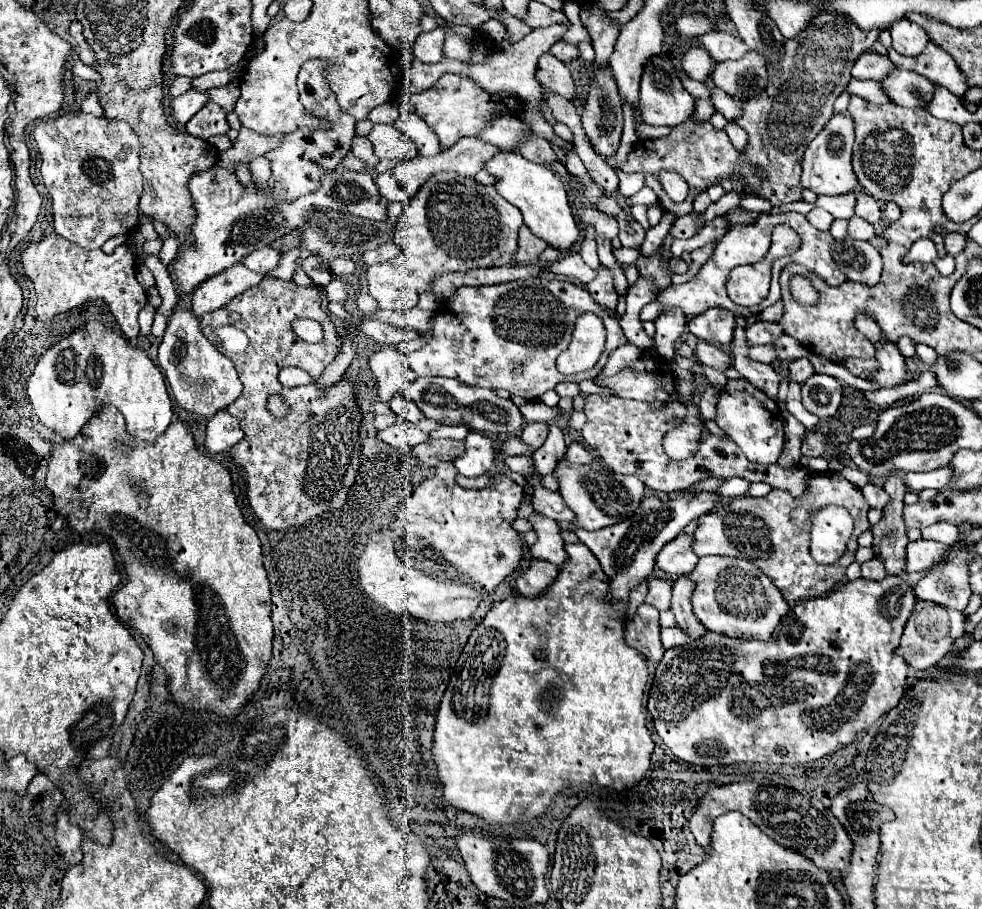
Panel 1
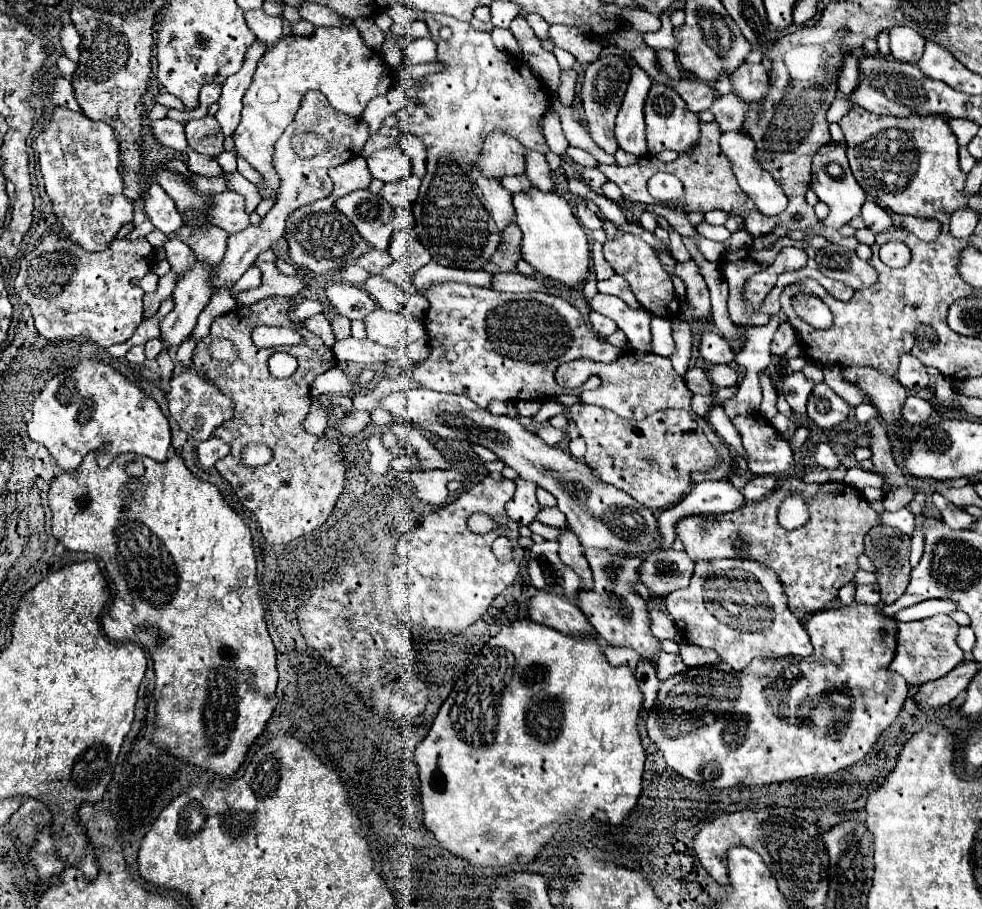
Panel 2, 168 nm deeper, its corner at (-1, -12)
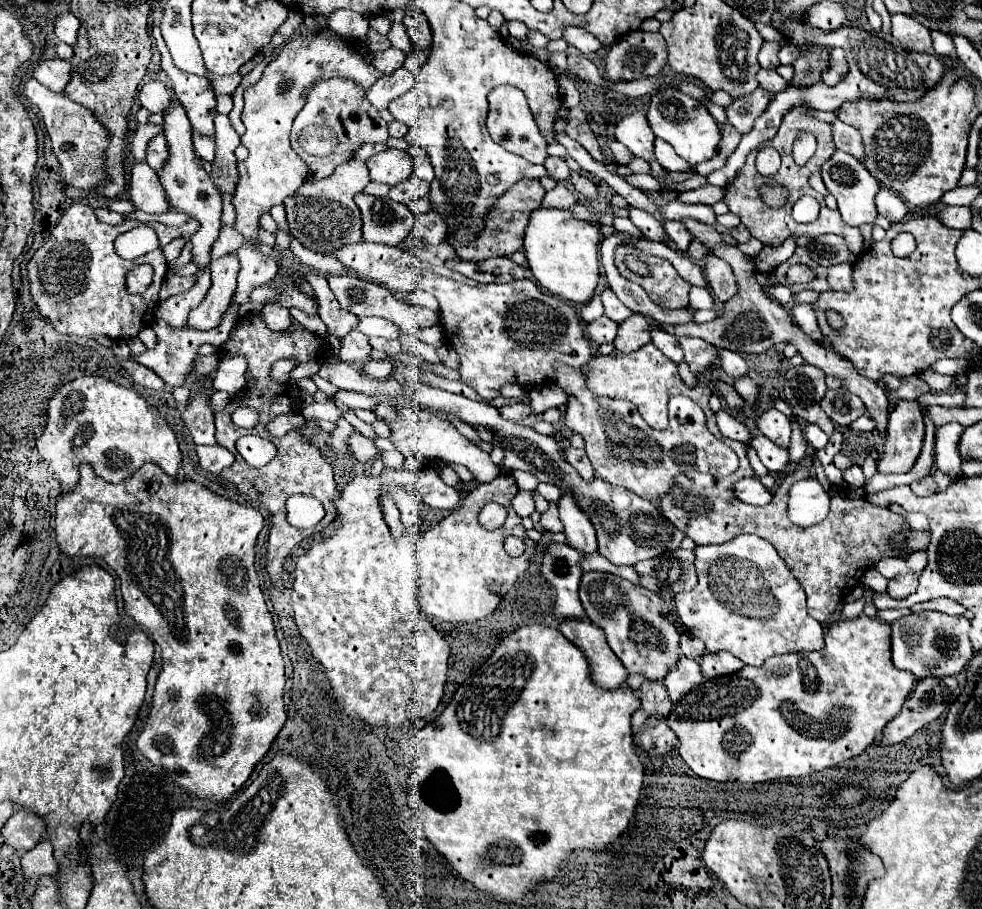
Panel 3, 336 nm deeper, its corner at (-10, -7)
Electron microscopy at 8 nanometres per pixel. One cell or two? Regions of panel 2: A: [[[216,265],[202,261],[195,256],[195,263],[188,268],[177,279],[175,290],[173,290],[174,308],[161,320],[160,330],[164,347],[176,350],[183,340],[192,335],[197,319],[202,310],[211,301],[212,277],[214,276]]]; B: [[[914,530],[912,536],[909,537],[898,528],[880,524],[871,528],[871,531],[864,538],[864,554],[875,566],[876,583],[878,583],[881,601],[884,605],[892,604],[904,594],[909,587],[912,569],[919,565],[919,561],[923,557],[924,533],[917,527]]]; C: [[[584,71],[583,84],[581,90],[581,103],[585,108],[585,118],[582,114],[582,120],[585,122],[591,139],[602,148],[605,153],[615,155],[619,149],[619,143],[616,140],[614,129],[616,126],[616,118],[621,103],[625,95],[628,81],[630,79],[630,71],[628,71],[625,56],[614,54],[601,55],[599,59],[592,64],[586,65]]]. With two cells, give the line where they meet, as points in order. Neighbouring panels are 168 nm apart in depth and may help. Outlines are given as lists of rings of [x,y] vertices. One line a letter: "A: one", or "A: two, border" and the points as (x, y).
A: one
B: two, border (910, 537), (909, 565), (912, 568)
C: one

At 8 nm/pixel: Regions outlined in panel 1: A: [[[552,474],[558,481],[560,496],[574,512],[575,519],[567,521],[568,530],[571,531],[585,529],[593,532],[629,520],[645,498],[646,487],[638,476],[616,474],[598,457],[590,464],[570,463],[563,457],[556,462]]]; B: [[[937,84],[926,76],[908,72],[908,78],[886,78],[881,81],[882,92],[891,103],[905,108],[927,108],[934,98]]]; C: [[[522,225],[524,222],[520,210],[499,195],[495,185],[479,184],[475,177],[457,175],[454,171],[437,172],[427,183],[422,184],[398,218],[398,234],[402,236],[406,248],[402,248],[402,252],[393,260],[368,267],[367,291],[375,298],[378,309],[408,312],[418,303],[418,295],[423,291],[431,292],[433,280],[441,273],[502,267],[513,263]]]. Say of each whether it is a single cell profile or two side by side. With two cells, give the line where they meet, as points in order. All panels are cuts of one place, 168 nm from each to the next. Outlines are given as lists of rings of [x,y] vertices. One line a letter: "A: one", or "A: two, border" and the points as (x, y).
A: one
B: one
C: one

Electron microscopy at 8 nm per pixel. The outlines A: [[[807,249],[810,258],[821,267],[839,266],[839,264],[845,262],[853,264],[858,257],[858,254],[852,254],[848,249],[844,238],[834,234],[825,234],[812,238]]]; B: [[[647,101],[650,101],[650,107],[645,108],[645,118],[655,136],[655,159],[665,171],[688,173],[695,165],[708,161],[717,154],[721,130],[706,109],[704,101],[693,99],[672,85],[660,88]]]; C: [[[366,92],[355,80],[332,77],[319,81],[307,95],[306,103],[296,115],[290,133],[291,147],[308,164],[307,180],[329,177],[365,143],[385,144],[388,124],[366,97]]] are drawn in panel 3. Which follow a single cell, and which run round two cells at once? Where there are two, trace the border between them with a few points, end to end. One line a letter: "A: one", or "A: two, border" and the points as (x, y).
A: one
B: two, border (655, 138), (658, 137), (665, 140), (692, 166)
C: one

